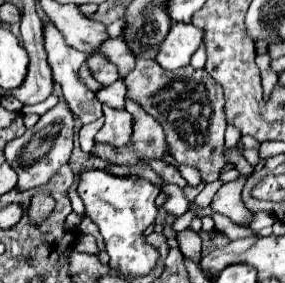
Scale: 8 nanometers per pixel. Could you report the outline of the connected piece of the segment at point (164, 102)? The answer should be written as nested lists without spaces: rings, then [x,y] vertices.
[[[137,59],[135,71],[125,77],[125,87],[127,95],[165,129],[173,159],[179,165],[195,167],[201,173],[203,183],[217,181],[225,161],[235,163],[241,175],[253,173],[253,167],[237,153],[237,149],[225,153],[223,135],[227,123],[223,113],[223,89],[211,75],[207,75],[205,69],[193,69],[187,65],[175,71],[165,71],[155,59]]]

